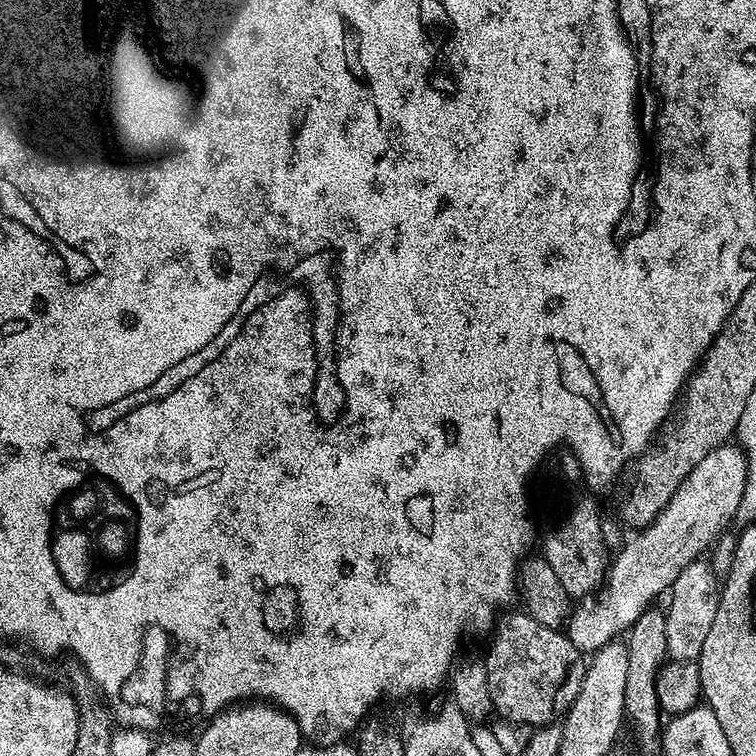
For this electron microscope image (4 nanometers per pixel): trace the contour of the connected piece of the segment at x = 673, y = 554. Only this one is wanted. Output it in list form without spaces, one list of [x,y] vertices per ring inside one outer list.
[[[729,442],[718,446],[718,450],[710,450],[686,478],[682,478],[682,486],[674,490],[674,498],[666,502],[666,506],[654,518],[654,522],[647,528],[639,529],[635,533],[633,540],[628,540],[624,544],[624,549],[620,553],[615,553],[608,570],[608,579],[599,589],[595,598],[584,598],[575,605],[574,611],[569,615],[566,625],[566,635],[570,642],[582,654],[591,654],[598,651],[602,646],[606,646],[610,640],[615,640],[621,634],[627,633],[632,623],[640,617],[649,606],[671,589],[673,582],[690,566],[690,562],[701,559],[705,555],[704,551],[711,549],[725,535],[728,523],[734,521],[740,515],[740,503],[744,497],[746,488],[746,474],[748,473],[748,459],[744,456],[744,449],[739,443]]]

